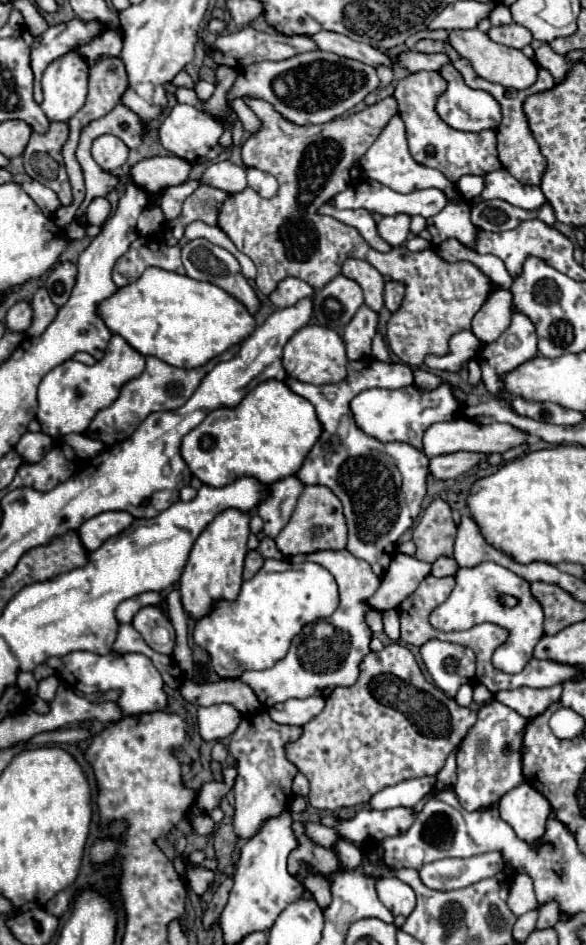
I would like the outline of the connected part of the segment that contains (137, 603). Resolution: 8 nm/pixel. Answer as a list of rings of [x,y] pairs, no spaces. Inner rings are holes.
[[[141,593],[141,595],[135,595],[131,599],[125,599],[119,607],[117,607],[117,621],[119,623],[131,623],[133,615],[141,609],[141,607],[147,607],[147,605],[155,605],[155,607],[163,607],[163,597],[161,593]]]

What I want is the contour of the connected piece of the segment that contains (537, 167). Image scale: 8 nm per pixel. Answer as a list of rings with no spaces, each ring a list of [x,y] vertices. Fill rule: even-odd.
[[[457,59],[453,65],[457,67],[457,71],[461,71],[465,83],[467,83],[469,87],[489,91],[489,93],[501,103],[503,121],[501,121],[501,127],[497,129],[497,141],[499,141],[497,149],[499,149],[499,161],[501,161],[501,165],[503,165],[517,181],[521,181],[521,183],[525,183],[525,185],[539,185],[539,183],[541,183],[541,177],[543,177],[543,173],[545,173],[547,161],[545,161],[545,157],[541,155],[541,149],[539,149],[539,145],[537,145],[537,141],[535,141],[535,137],[533,137],[533,133],[531,133],[531,129],[529,129],[527,115],[525,115],[525,111],[523,111],[523,101],[525,101],[529,95],[535,95],[535,93],[541,93],[541,91],[547,91],[547,89],[553,89],[553,87],[555,87],[553,77],[549,75],[549,71],[545,71],[543,67],[539,67],[539,77],[537,77],[535,85],[529,87],[529,89],[517,91],[517,89],[507,89],[507,87],[503,87],[503,85],[497,85],[497,83],[491,83],[491,81],[479,77],[479,75],[473,71],[473,67],[471,67],[471,63],[469,63],[467,59]]]

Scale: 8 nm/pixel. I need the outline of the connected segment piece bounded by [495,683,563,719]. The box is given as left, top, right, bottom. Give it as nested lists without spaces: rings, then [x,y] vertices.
[[[563,683],[545,687],[545,689],[519,687],[519,689],[511,689],[511,691],[499,691],[495,695],[495,699],[505,703],[507,707],[515,709],[525,719],[533,719],[533,717],[541,715],[541,711],[545,711],[545,707],[549,707],[549,703],[555,703],[561,697],[561,689],[563,689]]]

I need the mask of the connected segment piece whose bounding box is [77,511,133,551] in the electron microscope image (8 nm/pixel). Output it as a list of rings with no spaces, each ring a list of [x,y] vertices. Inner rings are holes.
[[[105,511],[87,519],[79,527],[79,539],[87,551],[99,549],[109,537],[125,531],[133,523],[133,517],[125,511]]]

